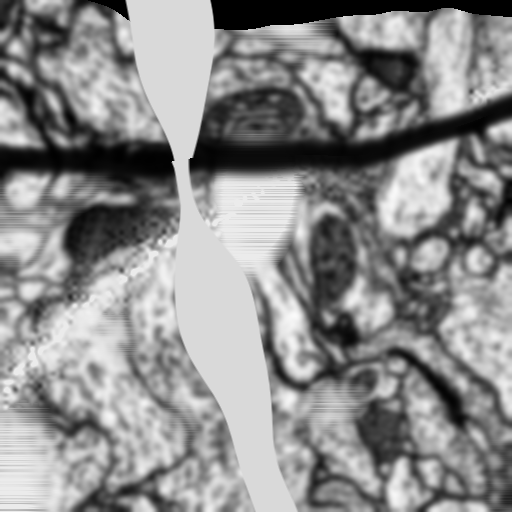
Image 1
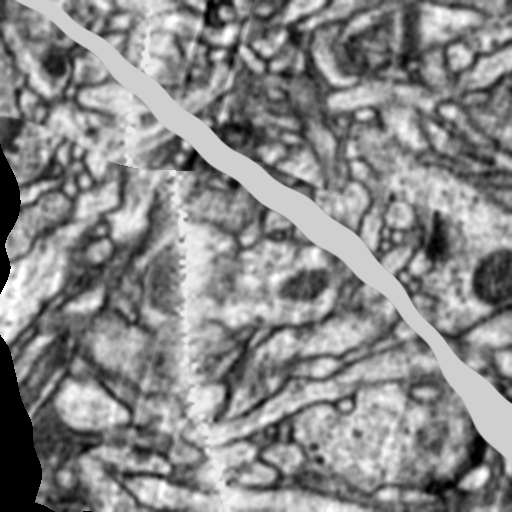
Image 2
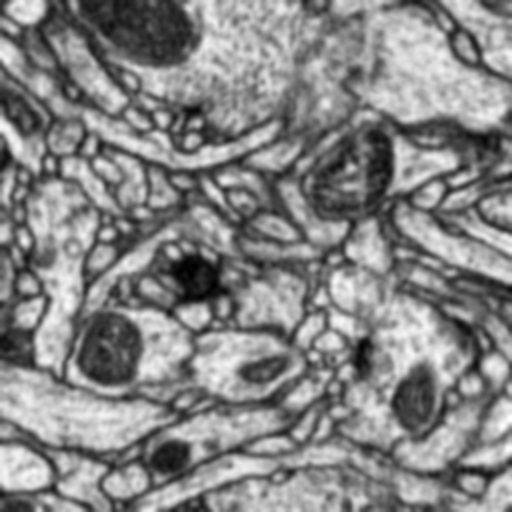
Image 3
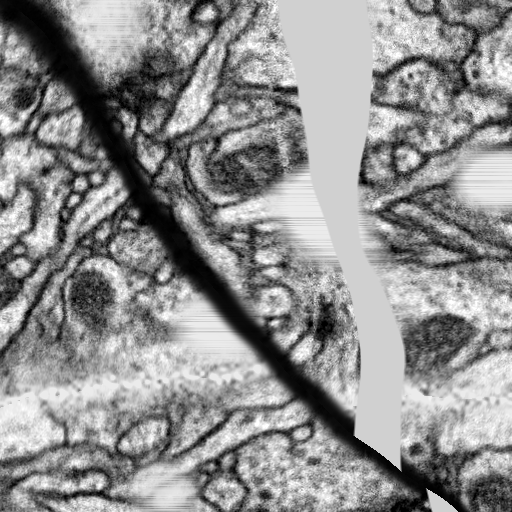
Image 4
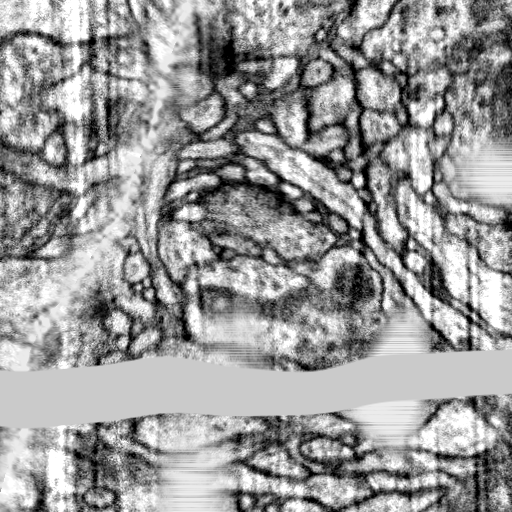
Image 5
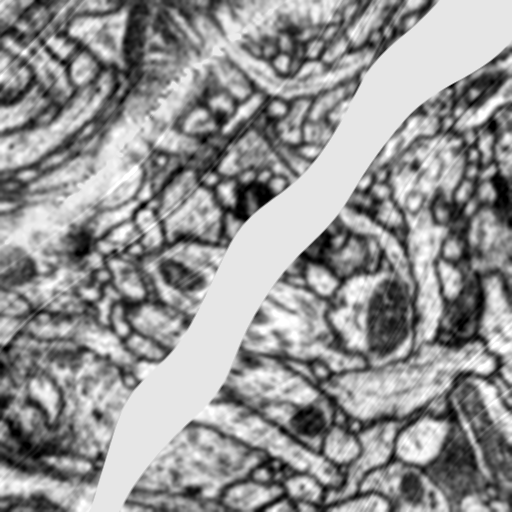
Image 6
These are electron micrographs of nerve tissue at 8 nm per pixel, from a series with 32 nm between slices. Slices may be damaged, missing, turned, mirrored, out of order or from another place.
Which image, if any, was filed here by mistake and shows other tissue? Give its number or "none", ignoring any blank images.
1

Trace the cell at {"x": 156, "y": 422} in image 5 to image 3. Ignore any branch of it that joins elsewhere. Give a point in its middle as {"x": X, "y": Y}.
{"x": 173, "y": 451}

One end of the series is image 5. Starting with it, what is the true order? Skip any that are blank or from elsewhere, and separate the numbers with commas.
5, 4, 2, 6, 3

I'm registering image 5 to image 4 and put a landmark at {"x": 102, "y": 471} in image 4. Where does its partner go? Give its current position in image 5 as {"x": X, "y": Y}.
{"x": 370, "y": 472}

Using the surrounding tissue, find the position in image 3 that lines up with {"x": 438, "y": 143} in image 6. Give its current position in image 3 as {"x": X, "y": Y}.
{"x": 55, "y": 187}

